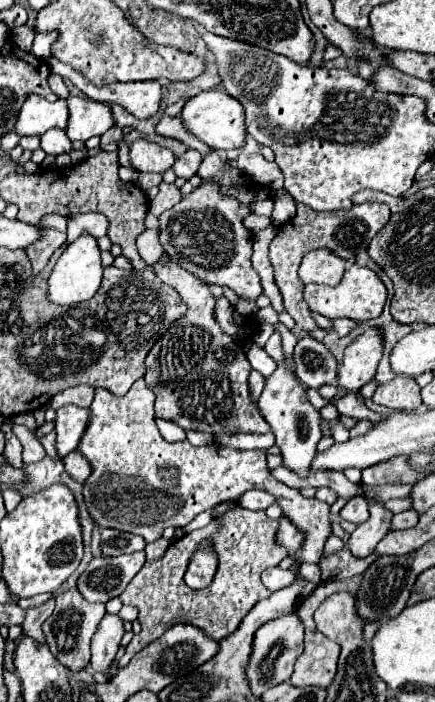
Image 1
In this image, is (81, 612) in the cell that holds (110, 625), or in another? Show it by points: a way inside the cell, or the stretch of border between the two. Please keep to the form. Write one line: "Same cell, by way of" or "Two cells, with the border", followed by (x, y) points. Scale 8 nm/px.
Two cells, with the border (90, 666), (90, 644), (93, 635), (97, 632), (97, 629), (99, 628), (99, 623), (101, 622), (101, 619), (103, 619), (106, 613)

